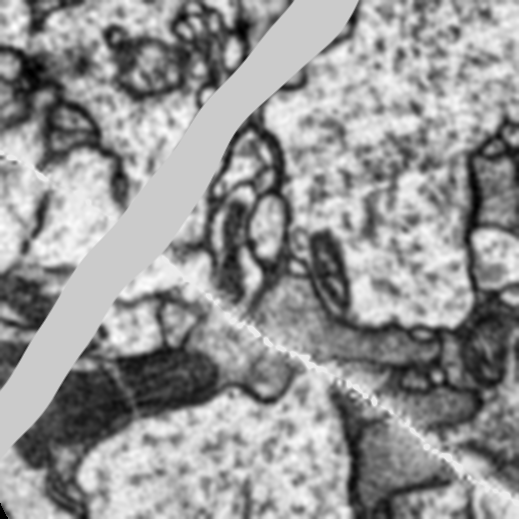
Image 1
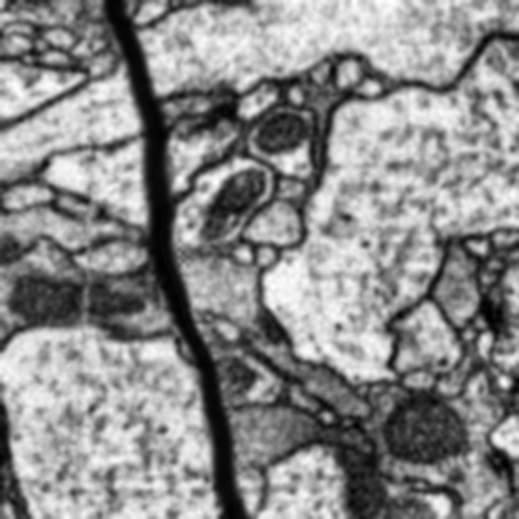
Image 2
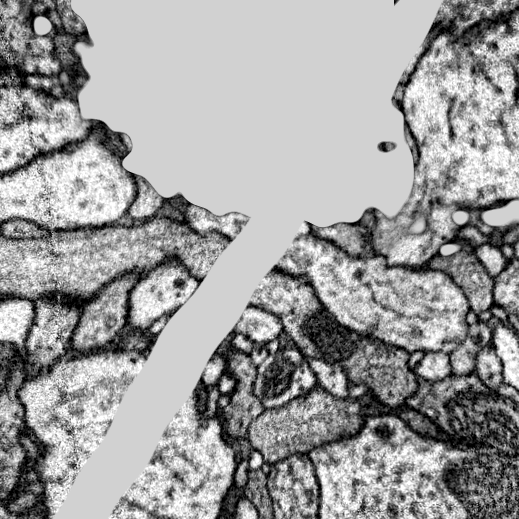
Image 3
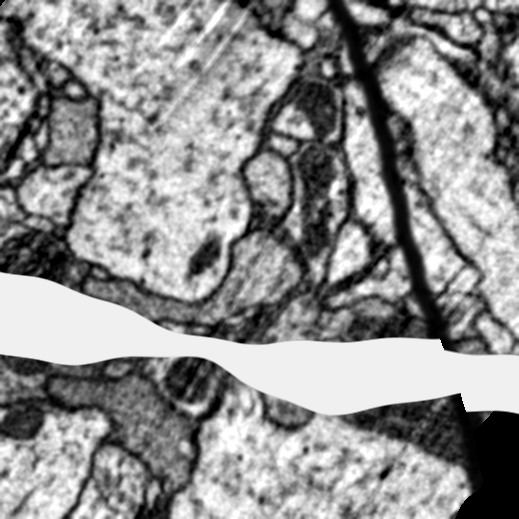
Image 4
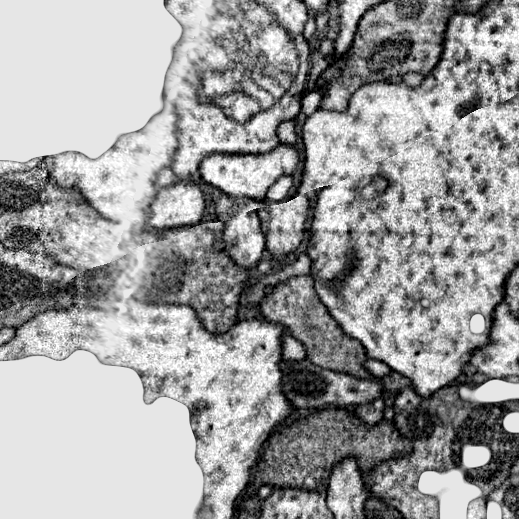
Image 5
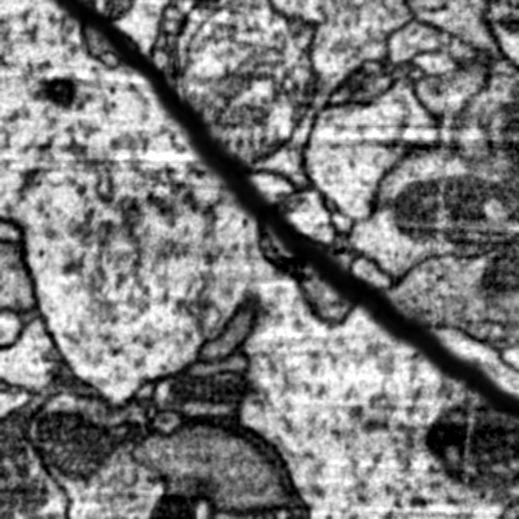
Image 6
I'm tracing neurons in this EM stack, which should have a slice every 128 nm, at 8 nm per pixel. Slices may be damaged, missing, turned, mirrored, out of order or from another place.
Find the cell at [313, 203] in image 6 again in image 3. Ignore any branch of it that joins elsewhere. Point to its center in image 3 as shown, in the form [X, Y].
[167, 288]

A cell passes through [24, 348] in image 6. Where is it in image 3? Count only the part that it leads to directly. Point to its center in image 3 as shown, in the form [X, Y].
[419, 310]

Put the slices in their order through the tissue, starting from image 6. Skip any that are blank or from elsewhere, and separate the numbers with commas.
6, 5, 1, 4, 2, 3

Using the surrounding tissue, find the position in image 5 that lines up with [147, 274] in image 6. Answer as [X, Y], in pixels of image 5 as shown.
[406, 274]

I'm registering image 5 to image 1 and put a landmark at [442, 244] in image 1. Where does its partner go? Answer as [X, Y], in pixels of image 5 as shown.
[447, 301]

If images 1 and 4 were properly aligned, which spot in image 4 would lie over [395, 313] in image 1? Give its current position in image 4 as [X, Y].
[137, 262]

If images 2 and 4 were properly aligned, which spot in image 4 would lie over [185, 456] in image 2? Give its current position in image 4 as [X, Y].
[238, 514]

